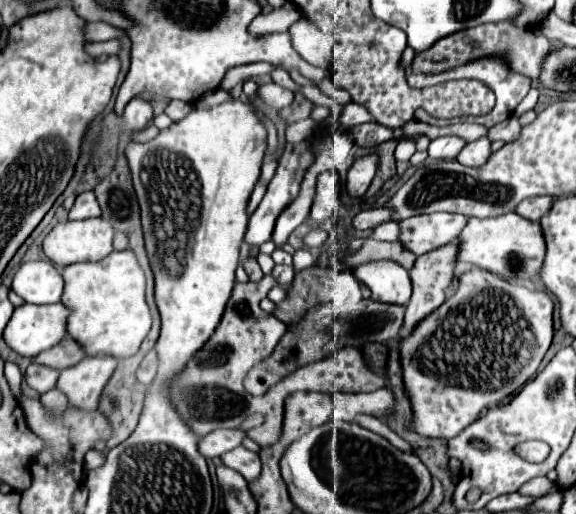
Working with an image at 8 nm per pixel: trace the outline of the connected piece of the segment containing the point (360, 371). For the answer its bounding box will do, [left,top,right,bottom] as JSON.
[280,347,386,397]

